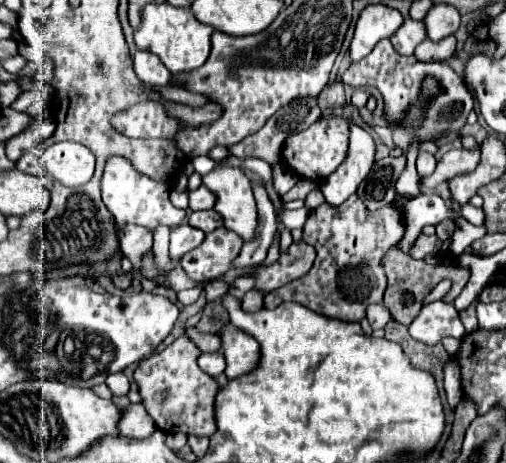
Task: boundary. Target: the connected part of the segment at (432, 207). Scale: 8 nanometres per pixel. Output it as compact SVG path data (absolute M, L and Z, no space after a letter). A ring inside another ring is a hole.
M422 192L406 204L404 218L406 218L408 228L406 228L404 238L400 240L400 248L402 252L408 252L408 248L418 238L418 234L422 232L426 224L440 224L442 220L450 220L454 218L454 212L446 208L444 200L438 194Z

